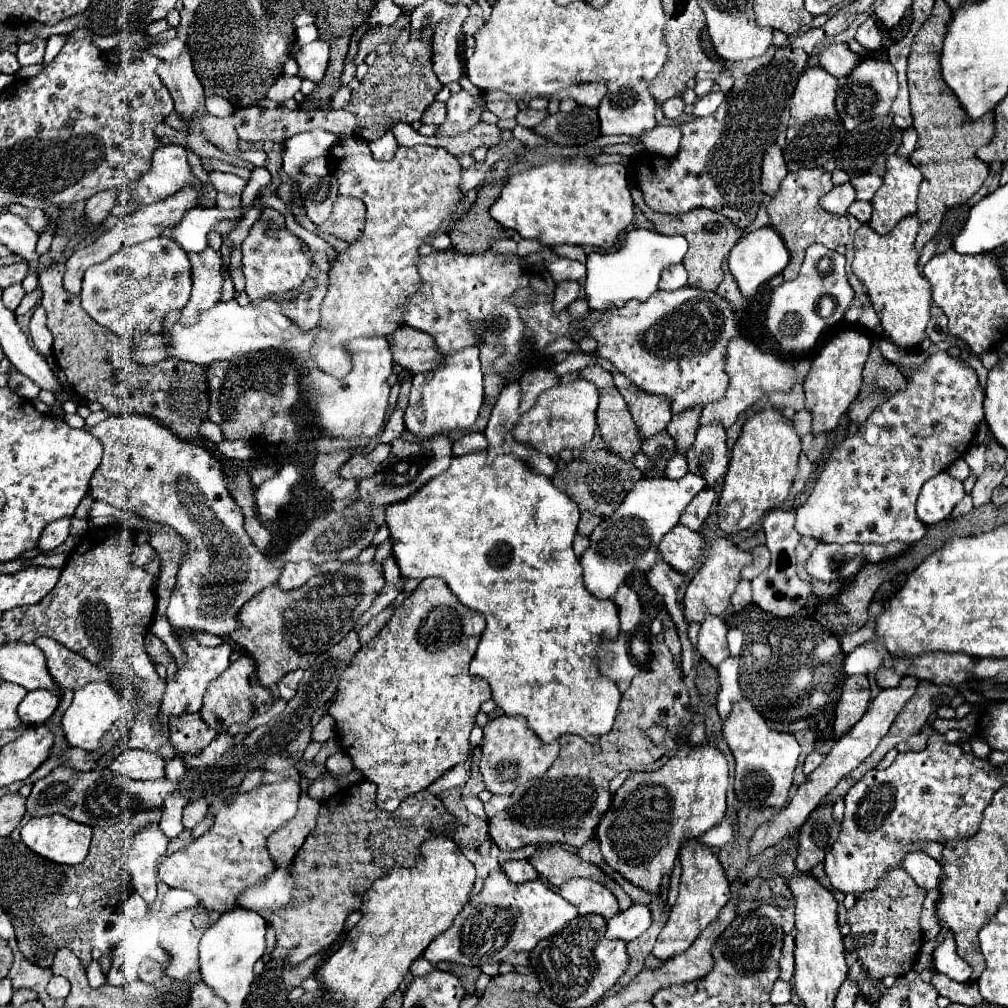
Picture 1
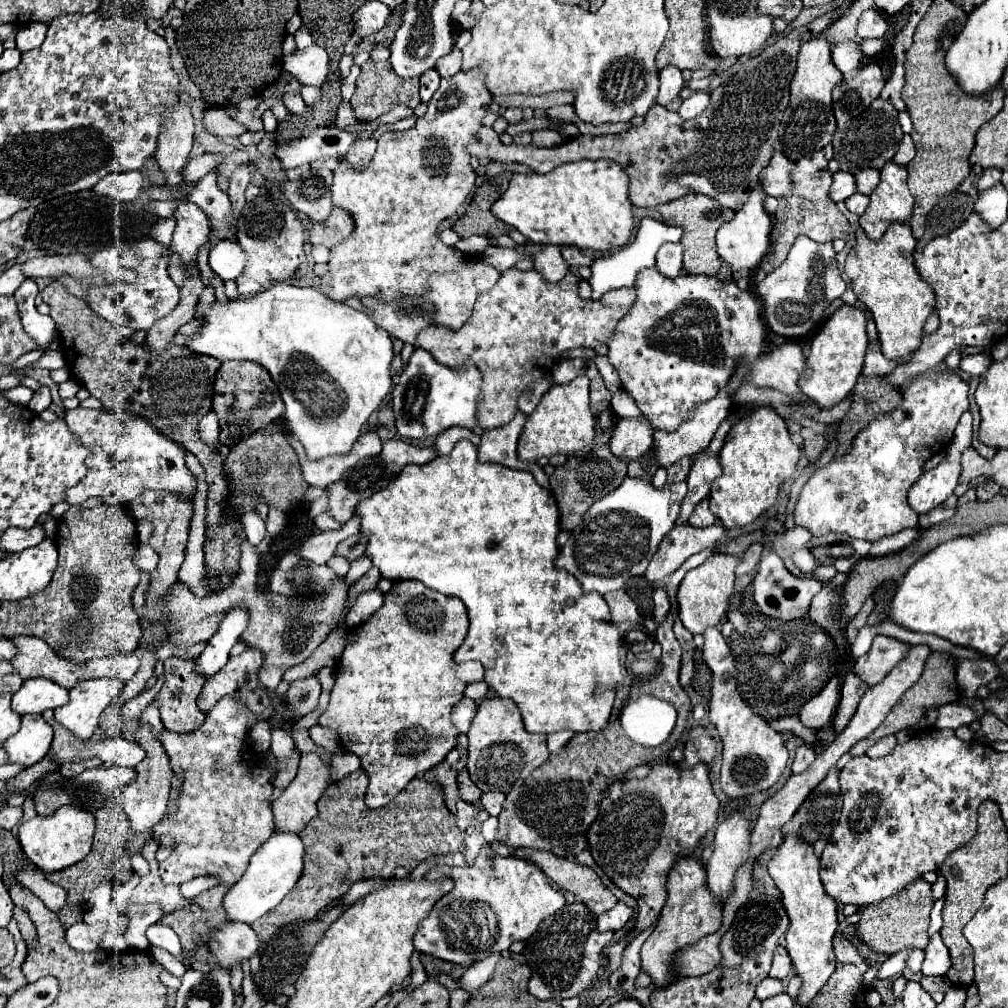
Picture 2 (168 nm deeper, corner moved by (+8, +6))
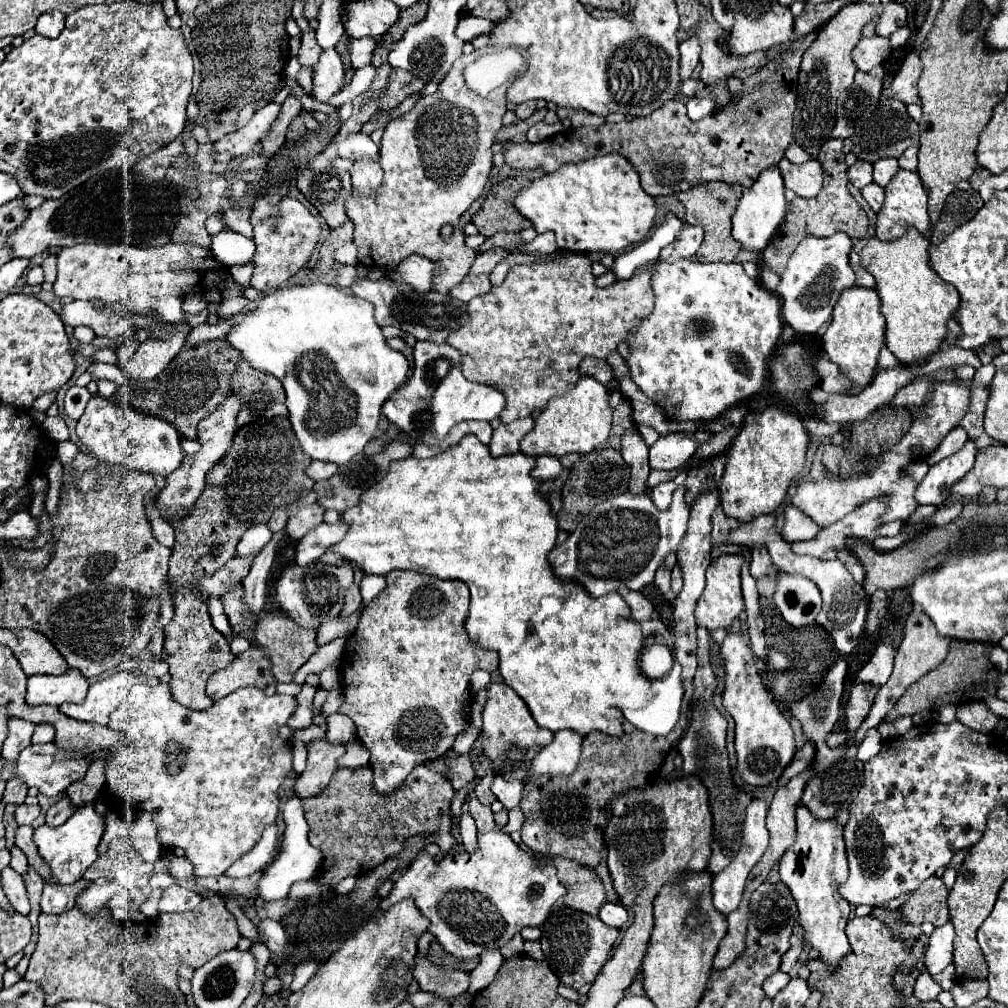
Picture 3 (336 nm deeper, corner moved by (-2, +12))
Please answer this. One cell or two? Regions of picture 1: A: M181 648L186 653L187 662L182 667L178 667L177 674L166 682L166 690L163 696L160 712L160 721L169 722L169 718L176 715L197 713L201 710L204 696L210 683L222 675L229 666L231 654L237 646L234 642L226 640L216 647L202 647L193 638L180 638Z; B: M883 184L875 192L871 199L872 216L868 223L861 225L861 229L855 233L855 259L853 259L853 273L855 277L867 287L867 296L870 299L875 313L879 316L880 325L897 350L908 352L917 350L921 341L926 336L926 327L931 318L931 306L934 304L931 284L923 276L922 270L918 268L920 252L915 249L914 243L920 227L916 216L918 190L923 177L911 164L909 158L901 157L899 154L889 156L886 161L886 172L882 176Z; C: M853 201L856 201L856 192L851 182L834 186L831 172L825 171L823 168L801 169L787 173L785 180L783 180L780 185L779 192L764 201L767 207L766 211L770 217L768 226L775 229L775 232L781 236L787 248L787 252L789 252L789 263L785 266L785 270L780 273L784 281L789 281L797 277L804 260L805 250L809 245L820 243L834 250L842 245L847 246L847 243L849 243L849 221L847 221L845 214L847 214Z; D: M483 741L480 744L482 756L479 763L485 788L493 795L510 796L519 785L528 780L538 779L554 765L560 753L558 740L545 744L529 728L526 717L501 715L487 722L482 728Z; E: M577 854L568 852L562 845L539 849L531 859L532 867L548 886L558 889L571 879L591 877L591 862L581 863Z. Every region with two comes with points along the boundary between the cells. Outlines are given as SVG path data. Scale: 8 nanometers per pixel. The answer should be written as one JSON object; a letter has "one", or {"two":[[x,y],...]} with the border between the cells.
{"A":"one","B":{"two":[[915,214],[905,216],[885,234],[876,232],[868,223]]},"C":{"two":[[834,186],[819,200],[819,203],[828,212],[844,215]]},"D":"one","E":"one"}

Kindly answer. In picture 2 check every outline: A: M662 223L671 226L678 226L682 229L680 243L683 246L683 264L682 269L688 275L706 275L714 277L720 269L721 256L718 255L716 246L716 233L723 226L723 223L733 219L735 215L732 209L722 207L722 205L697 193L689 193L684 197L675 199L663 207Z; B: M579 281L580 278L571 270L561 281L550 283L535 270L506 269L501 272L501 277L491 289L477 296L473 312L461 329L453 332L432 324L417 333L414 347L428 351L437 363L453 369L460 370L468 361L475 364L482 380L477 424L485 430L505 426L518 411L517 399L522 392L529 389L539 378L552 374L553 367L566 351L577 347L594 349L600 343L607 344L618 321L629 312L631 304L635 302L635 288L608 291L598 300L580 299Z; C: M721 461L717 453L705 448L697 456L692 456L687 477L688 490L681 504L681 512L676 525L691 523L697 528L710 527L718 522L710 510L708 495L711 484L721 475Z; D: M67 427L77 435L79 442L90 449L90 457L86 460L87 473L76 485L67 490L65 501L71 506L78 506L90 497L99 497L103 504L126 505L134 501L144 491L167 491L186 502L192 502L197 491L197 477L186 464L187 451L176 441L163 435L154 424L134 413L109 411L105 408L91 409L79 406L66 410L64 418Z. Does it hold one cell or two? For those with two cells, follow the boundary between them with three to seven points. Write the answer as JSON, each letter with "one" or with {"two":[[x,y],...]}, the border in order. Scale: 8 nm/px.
{"A":"one","B":"one","C":{"two":[[707,498],[703,498],[692,509],[687,519],[689,522]]},"D":"one"}

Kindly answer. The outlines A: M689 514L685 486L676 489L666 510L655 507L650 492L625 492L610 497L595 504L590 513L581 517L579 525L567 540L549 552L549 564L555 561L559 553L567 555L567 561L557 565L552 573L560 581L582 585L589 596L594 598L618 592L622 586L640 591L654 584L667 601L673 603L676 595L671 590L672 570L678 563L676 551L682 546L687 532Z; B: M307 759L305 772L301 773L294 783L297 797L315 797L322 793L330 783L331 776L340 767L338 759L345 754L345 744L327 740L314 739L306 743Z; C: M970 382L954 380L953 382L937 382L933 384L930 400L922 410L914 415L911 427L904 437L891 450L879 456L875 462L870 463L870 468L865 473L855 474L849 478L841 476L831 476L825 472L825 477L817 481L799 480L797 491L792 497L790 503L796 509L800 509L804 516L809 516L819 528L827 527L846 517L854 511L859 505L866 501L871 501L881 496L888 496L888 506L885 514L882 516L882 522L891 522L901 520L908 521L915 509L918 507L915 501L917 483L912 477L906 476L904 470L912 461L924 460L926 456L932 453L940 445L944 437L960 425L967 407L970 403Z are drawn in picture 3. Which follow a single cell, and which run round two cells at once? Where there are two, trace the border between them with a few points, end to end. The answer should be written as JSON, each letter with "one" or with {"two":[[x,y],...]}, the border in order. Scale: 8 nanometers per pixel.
{"A":{"two":[[675,554],[671,553],[658,567],[654,574],[654,583]]},"B":"one","C":"one"}

